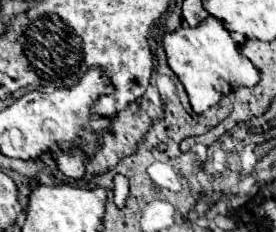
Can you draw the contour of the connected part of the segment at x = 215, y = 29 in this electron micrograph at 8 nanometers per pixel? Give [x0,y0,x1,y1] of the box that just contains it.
[164,16,260,114]

